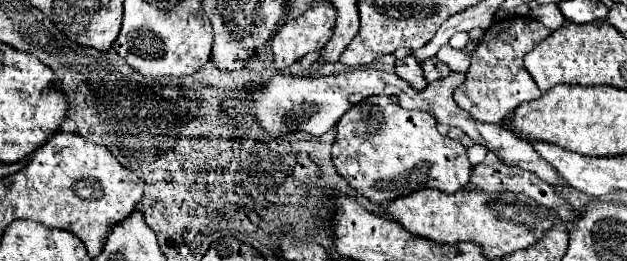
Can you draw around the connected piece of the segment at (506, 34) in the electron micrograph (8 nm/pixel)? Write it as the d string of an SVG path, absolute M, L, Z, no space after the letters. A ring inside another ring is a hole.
M512 16L492 24L484 32L482 42L470 58L468 80L454 92L456 104L462 110L470 112L474 120L500 126L504 118L516 110L516 106L540 98L540 90L536 88L536 82L532 82L530 72L524 68L522 58L530 50L534 50L546 36L550 36L550 30L528 16Z

